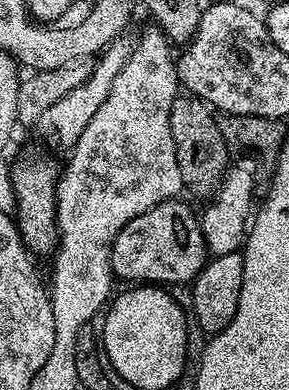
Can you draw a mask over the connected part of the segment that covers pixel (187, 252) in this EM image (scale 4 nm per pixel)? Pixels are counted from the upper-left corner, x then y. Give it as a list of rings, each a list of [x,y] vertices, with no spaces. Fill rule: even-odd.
[[[180,198],[163,201],[159,205],[155,205],[155,209],[147,209],[147,213],[139,213],[139,217],[127,221],[127,225],[123,225],[123,229],[119,229],[119,237],[115,237],[113,248],[111,249],[111,269],[118,280],[133,279],[129,281],[140,281],[145,285],[172,285],[174,283],[184,283],[189,285],[196,279],[199,272],[205,268],[207,262],[207,248],[205,245],[205,238],[201,232],[201,224],[195,211],[193,215],[192,209],[189,208],[187,204],[181,202],[182,200]]]

